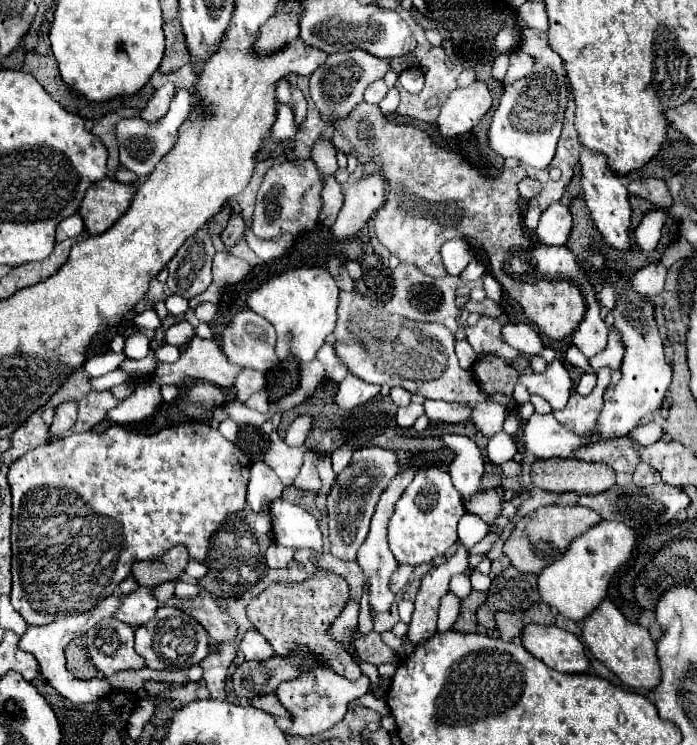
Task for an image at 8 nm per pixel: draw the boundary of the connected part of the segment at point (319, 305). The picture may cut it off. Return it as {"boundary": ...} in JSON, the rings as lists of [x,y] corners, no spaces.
{"boundary":[[[294,268],[270,278],[258,290],[248,296],[248,308],[264,316],[276,330],[276,356],[280,360],[288,356],[310,362],[326,336],[334,332],[338,306],[338,286],[324,268]]]}

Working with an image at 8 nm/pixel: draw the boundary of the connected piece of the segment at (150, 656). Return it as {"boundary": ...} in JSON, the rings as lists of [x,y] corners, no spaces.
{"boundary":[[[160,606],[148,624],[136,628],[136,652],[152,670],[186,670],[210,654],[208,634],[192,616],[184,614],[182,610],[174,606]]]}

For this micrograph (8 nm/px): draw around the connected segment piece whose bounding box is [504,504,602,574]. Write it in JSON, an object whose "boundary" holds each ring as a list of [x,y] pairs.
{"boundary":[[[578,504],[576,506],[546,506],[528,514],[516,524],[510,540],[504,546],[504,554],[510,558],[516,570],[538,574],[548,564],[556,562],[576,536],[582,536],[588,528],[600,522],[602,522],[600,514],[596,514],[594,510],[588,510],[586,506],[578,506]]]}

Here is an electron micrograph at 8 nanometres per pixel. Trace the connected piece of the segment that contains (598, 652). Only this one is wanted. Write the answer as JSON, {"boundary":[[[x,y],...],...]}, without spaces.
{"boundary":[[[604,600],[586,620],[584,620],[584,640],[592,654],[610,668],[626,686],[636,690],[654,690],[660,684],[660,664],[656,656],[656,642],[650,638],[648,630],[626,620],[622,612]]]}

